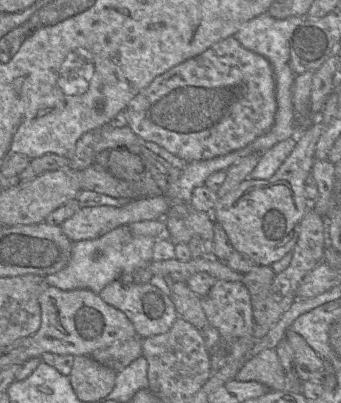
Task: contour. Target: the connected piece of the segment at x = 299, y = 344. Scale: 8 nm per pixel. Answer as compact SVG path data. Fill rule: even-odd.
M289 329L285 334L285 340L292 349L293 365L297 376L301 381L310 381L323 387L324 361L308 345L306 340Z

